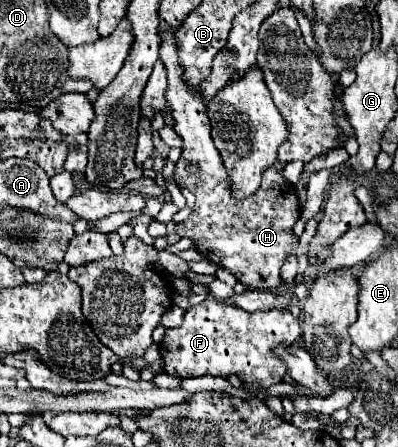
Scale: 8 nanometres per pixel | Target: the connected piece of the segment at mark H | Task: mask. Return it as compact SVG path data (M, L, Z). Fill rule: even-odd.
M161 33L161 39L163 43L159 49L159 57L167 67L169 77L167 99L171 117L175 121L173 129L183 139L181 159L175 165L175 181L179 187L187 187L195 195L193 213L183 223L177 223L175 231L179 237L191 239L195 243L195 249L205 259L229 269L245 287L257 291L273 289L281 283L279 269L285 263L287 253L291 251L295 239L293 225L301 215L295 189L283 179L283 175L275 167L271 167L263 175L263 183L253 197L247 197L243 201L231 201L227 175L223 173L223 161L211 141L207 109L203 109L203 105L195 101L195 93L187 93L187 89L183 89L183 81L179 81L173 33Z

